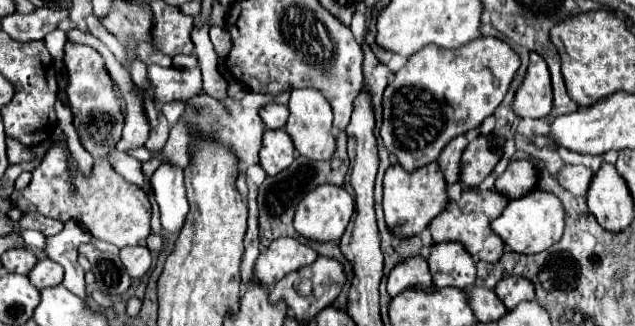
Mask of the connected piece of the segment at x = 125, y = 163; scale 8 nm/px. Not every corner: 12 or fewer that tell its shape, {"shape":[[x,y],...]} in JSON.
{"shape":[[117,149],[109,151],[109,163],[129,183],[149,189],[141,163]]}

